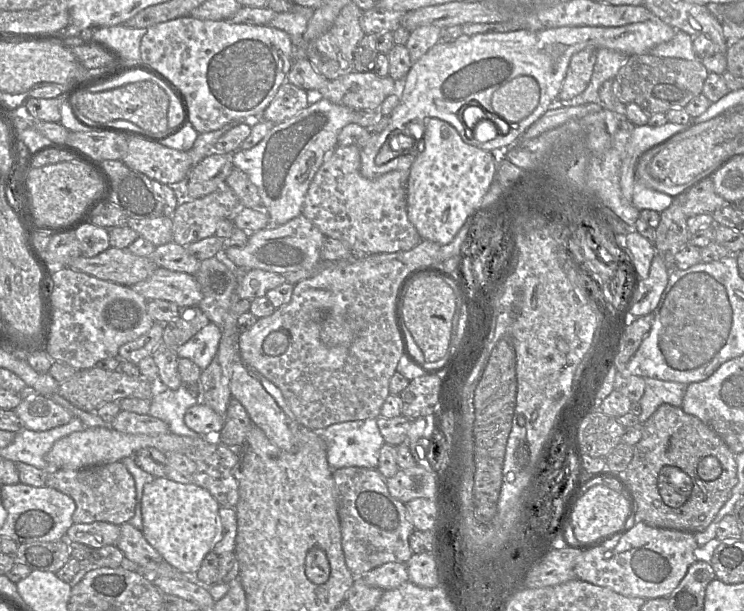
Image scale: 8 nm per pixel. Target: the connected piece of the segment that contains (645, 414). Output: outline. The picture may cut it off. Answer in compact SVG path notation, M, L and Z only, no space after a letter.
M646 377L644 380L645 391L639 401L642 408L641 414L638 416L640 424L645 423L656 409L664 403L676 407L682 406L687 385L650 377Z

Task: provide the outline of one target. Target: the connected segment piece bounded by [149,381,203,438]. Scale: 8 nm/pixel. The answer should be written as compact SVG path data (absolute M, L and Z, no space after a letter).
M161 381L152 382L151 405L149 415L164 421L170 432L180 436L203 437L191 430L184 421L186 411L201 402L182 384L177 390L171 390Z

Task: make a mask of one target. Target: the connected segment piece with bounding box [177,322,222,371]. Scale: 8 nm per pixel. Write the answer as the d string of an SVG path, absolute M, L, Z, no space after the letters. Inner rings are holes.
M210 322L180 346L177 355L179 358L192 360L203 371L217 354L221 336L221 329L215 323Z

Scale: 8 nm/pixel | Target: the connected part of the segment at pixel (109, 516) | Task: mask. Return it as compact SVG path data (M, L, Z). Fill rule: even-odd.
M122 461L100 464L80 470L50 469L46 486L70 496L76 509L73 514L75 524L108 522L122 525L135 515L135 480Z

